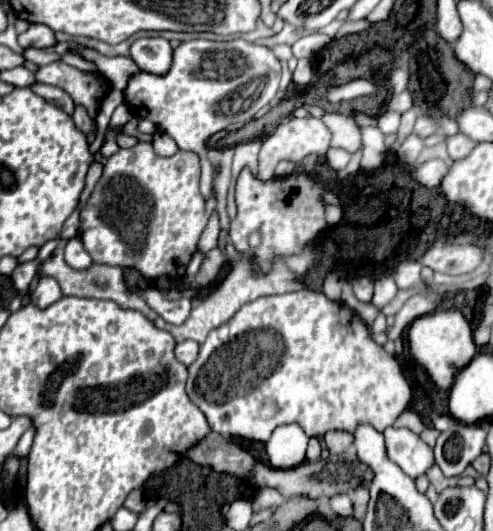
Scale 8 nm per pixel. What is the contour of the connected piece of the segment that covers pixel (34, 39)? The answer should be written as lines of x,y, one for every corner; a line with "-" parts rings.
30,24
28,30
18,34
18,44
22,48
46,48
56,44
54,32
44,24

